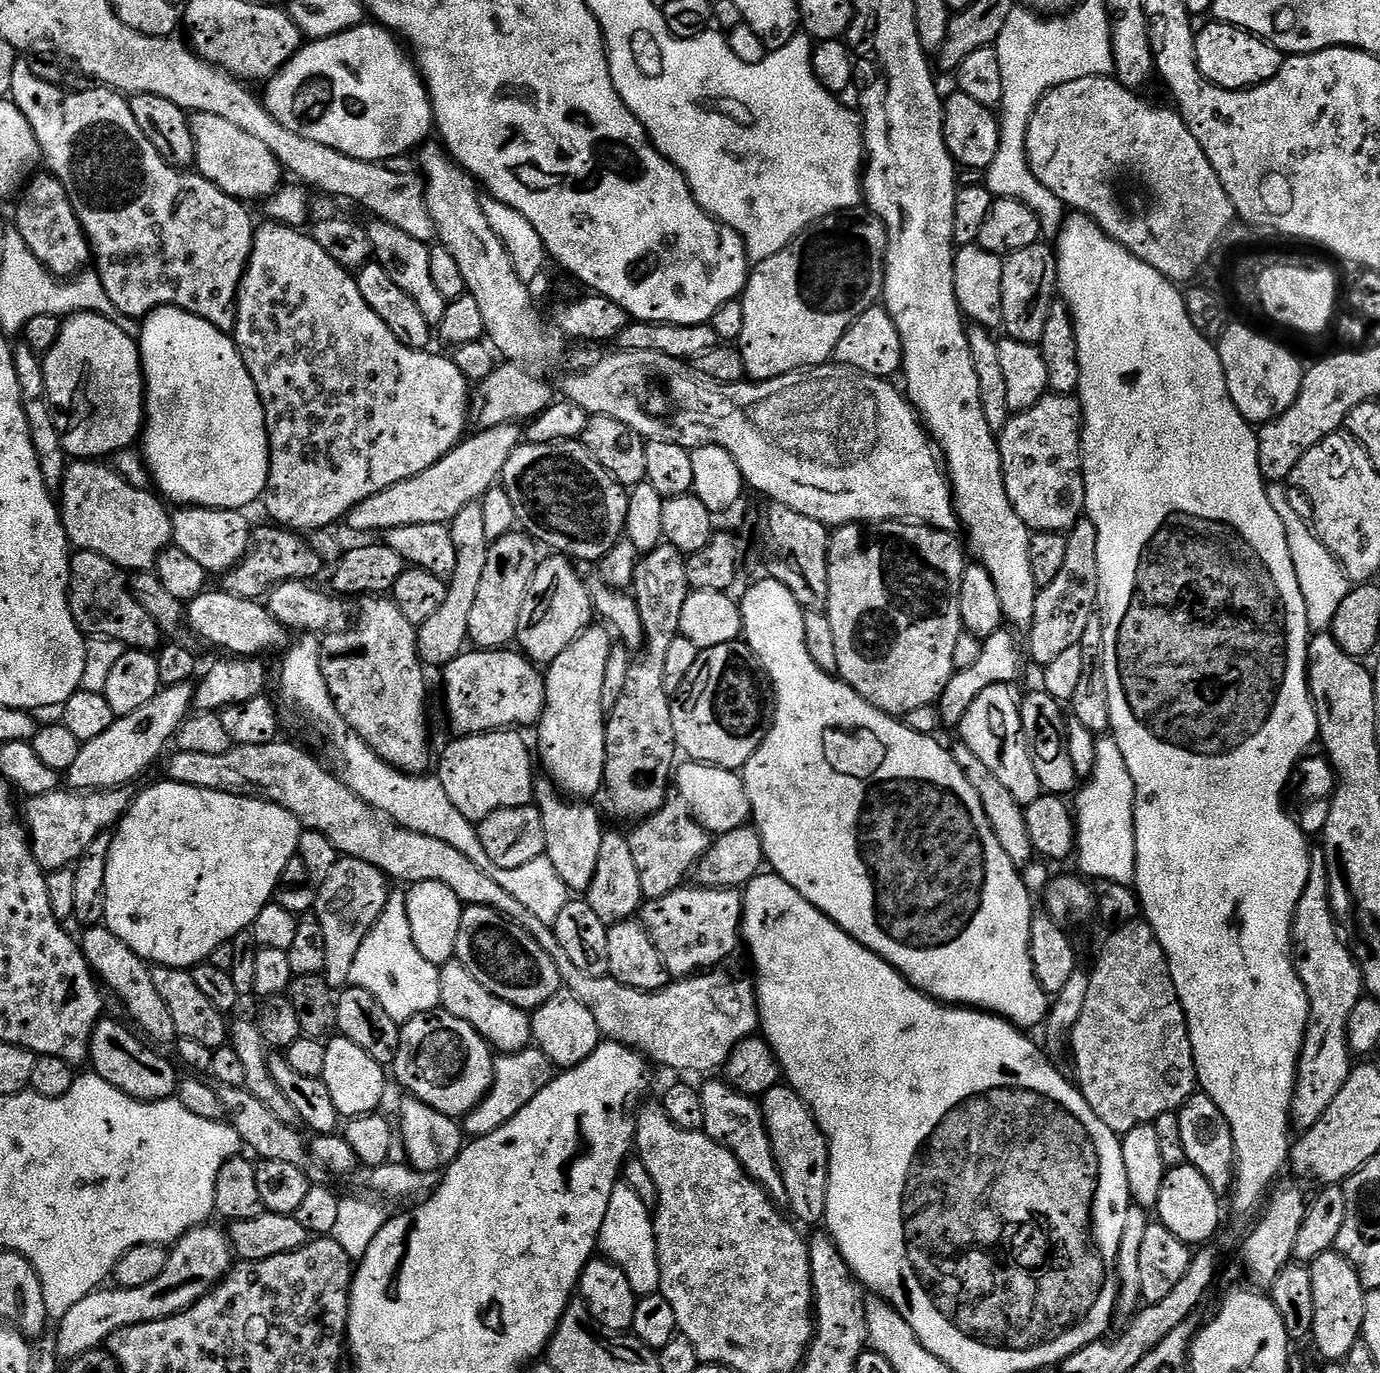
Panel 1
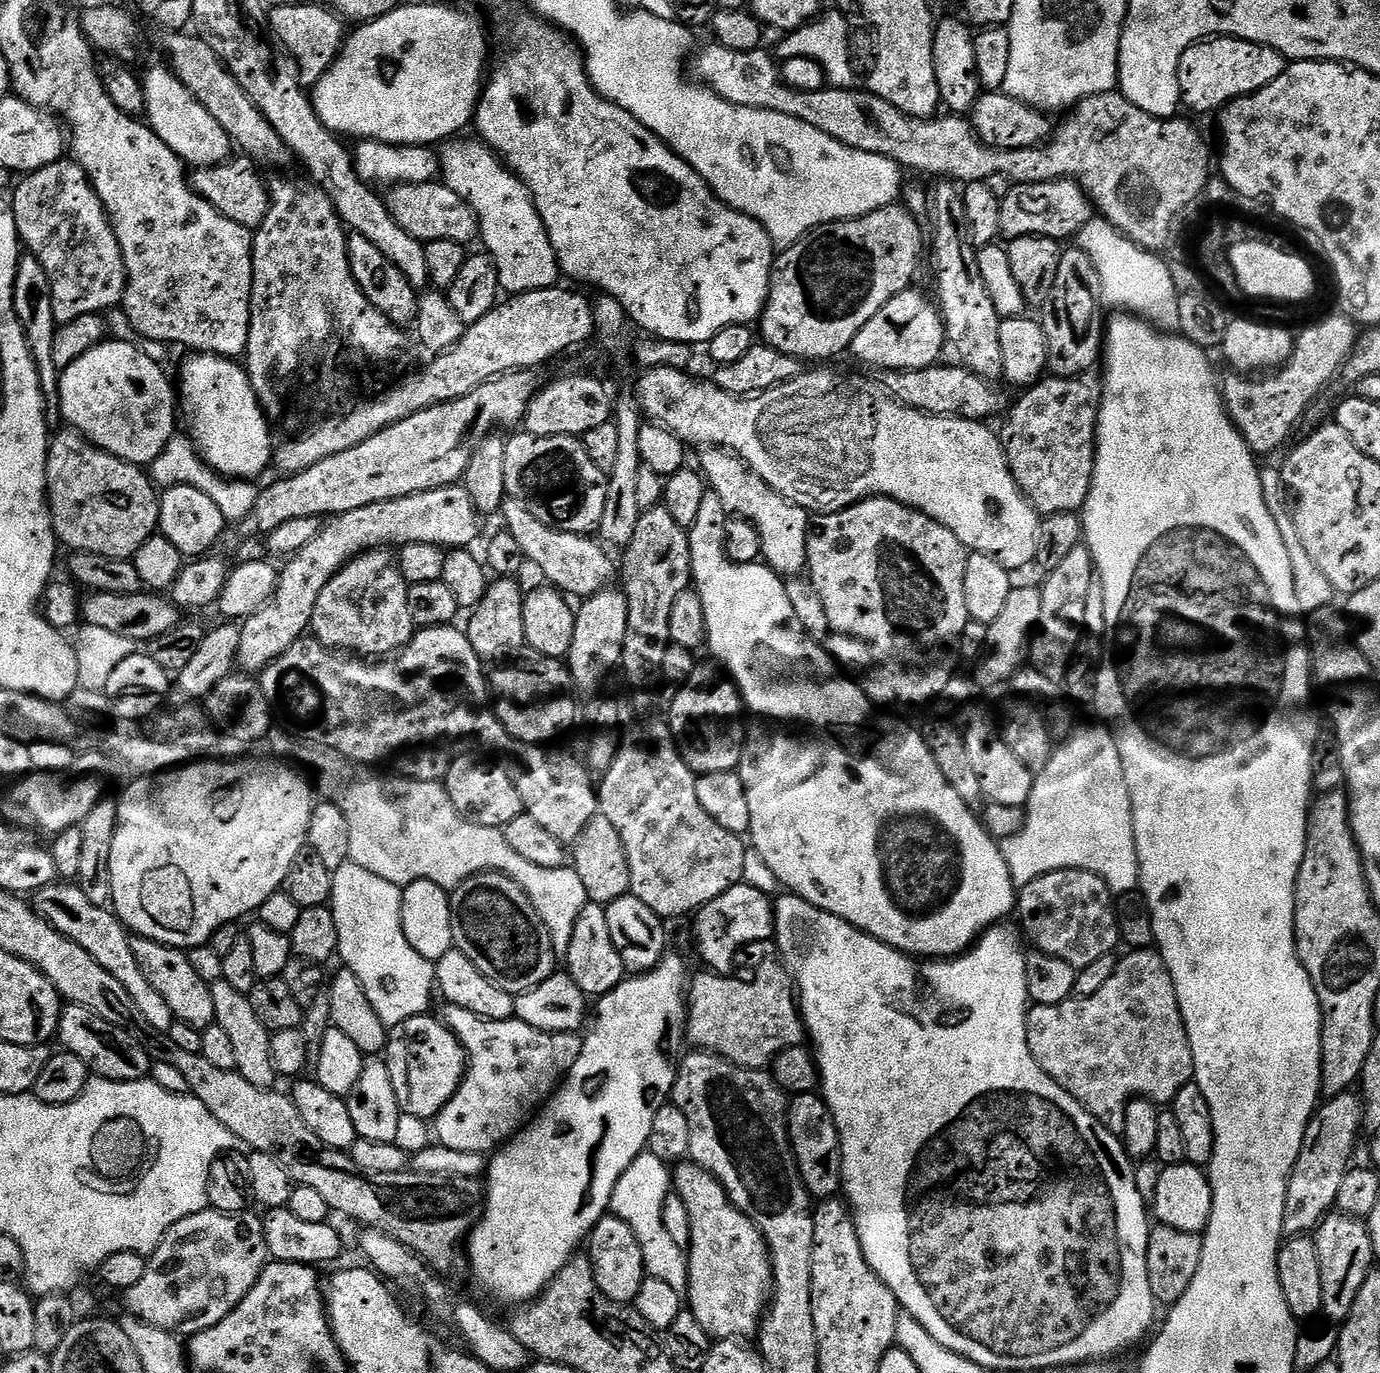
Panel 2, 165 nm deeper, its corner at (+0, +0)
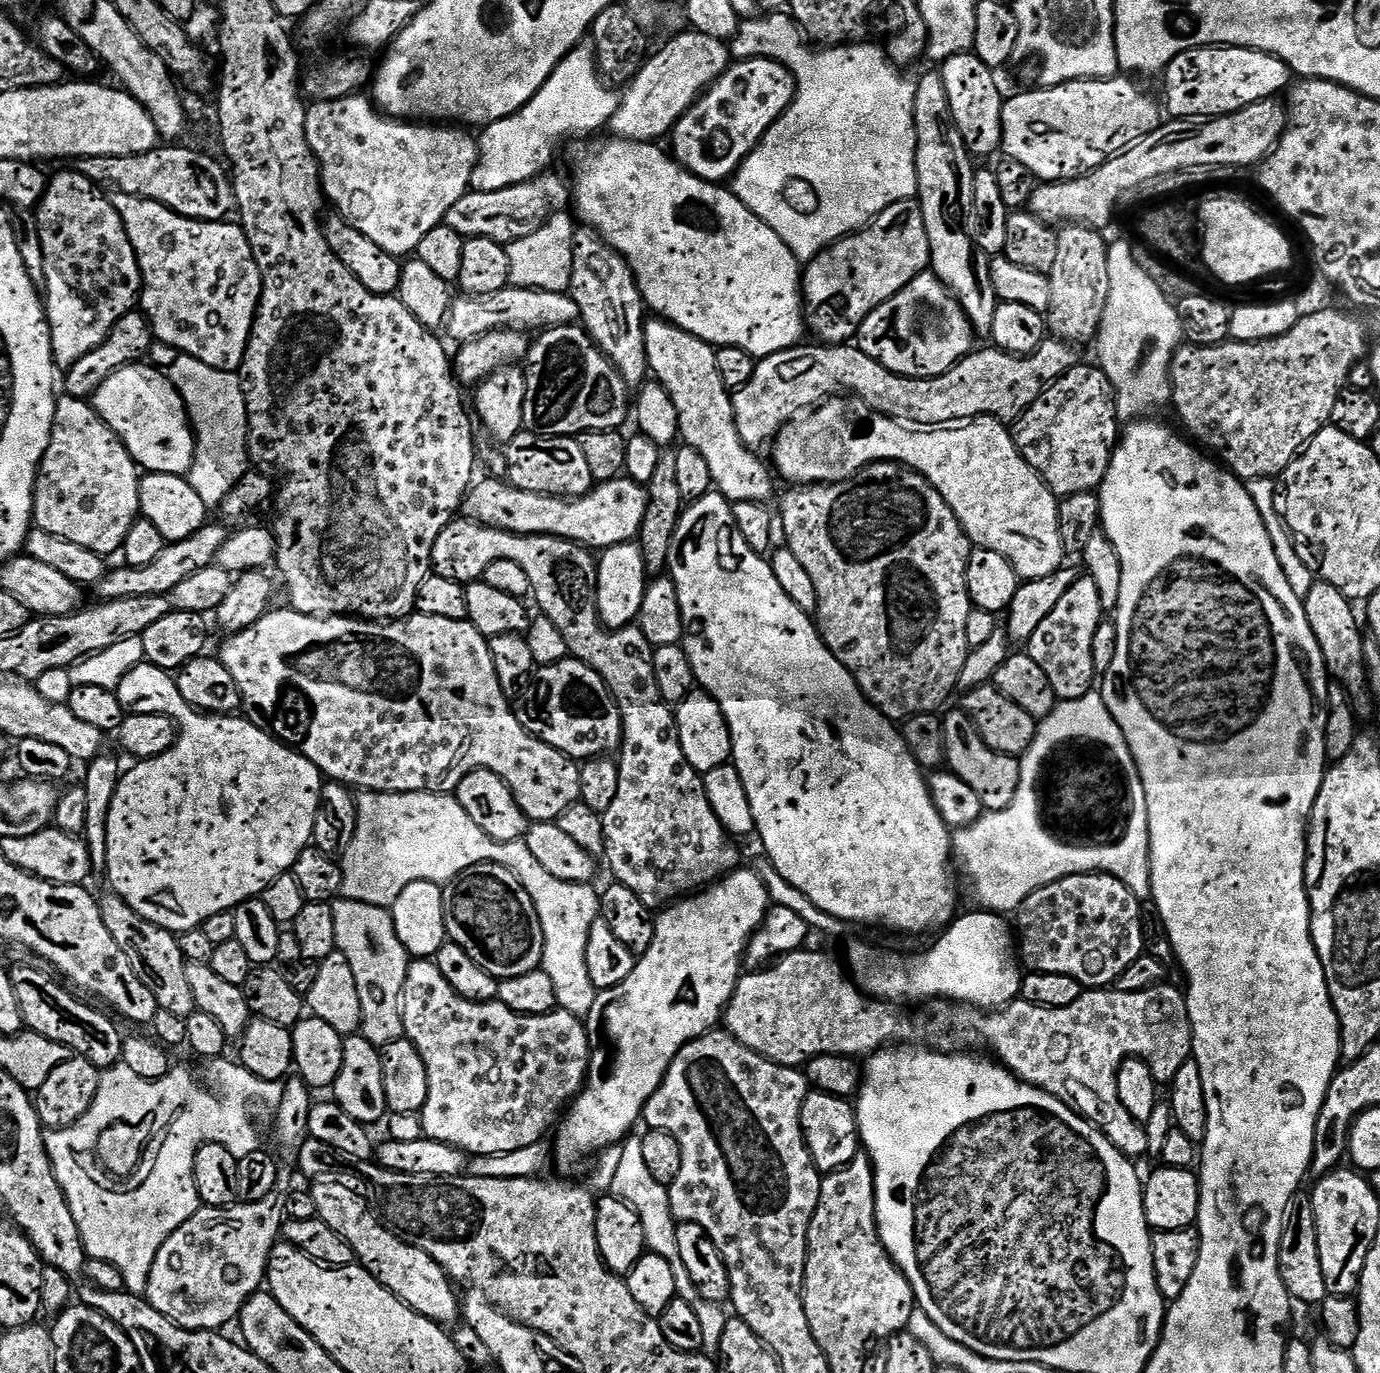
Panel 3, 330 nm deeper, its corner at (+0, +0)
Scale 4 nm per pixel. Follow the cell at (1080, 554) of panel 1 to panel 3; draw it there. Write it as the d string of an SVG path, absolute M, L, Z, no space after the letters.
M1084 574L1074 582L1074 586L1070 586L1070 590L1066 590L1066 594L1062 594L1058 606L1046 614L1042 626L1038 626L1028 640L1027 654L1042 666L1046 678L1050 678L1057 701L1077 700L1093 691L1092 679L1096 680L1098 676L1094 666L1094 634L1105 616L1102 602L1098 599L1098 586L1094 586L1092 579Z

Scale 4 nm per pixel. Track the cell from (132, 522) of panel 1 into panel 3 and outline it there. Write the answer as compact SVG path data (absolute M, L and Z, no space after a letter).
M67 394L61 395L54 410L50 446L46 446L40 467L36 469L36 488L32 491L35 527L46 530L46 534L58 534L58 538L66 538L66 542L86 546L86 550L94 550L99 556L111 557L111 552L119 553L123 549L130 526L141 519L141 479L142 472L136 461L91 403Z

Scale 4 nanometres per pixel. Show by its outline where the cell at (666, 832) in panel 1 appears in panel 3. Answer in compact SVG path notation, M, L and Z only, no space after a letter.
M453 518L446 530L438 534L438 542L434 542L432 572L467 586L483 577L490 562L499 560L518 562L518 566L526 570L532 587L531 595L536 596L540 603L539 611L550 618L554 626L558 626L558 630L562 630L569 657L582 661L600 675L620 711L624 739L618 756L618 794L610 810L602 814L603 859L608 860L608 868L612 871L611 879L626 886L626 890L634 890L634 894L638 894L638 898L642 898L648 908L660 910L737 871L742 864L740 852L736 849L737 841L724 829L722 822L718 822L706 798L703 775L696 772L690 762L686 762L686 754L682 754L682 742L678 738L673 705L665 704L662 690L658 690L658 678L654 678L652 643L638 626L611 629L604 627L604 623L600 621L596 597L597 557L583 544L564 540L560 536L519 536L480 524L477 520Z

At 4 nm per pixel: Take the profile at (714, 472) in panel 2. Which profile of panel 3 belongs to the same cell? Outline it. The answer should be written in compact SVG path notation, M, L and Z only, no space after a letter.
M659 318L645 319L645 321L644 321L644 345L646 346L646 358L648 359L649 373L651 373L651 375L654 377L655 383L661 384L661 386L663 386L663 388L666 390L666 394L670 394L670 399L672 399L672 401L674 402L674 406L678 410L678 426L680 427L680 440L683 441L683 443L685 445L687 445L687 447L693 448L694 450L698 450L698 454L702 454L702 458L706 458L706 462L709 463L709 465L710 465L710 474L712 475L712 482L713 482L715 491L719 492L721 496L725 496L725 498L729 502L731 502L732 504L737 504L738 502L758 502L759 504L768 504L769 501L771 501L771 499L770 499L771 496L774 495L776 492L776 484L774 481L772 481L773 473L770 471L770 468L769 468L770 473L768 473L767 466L764 465L763 462L760 461L758 457L756 457L759 455L757 455L757 453L755 451L753 451L753 449L747 448L744 445L744 443L742 442L742 438L740 437L740 431L738 430L738 426L736 425L736 419L734 418L734 406L732 405L732 392L730 391L730 389L726 385L724 385L724 383L722 382L721 376L719 376L719 374L718 374L718 362L716 361L716 348L713 347L713 345L711 345L711 344L707 344L702 338L698 338L694 334L690 334L689 332L687 332L686 330L682 330L678 326L674 326L673 324L669 324L667 320L662 320Z

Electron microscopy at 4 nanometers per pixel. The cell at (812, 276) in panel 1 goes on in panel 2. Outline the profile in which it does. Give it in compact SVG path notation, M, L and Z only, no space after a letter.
M897 202L877 212L853 220L835 220L820 224L798 242L787 245L775 257L768 301L758 321L763 343L801 362L832 360L851 349L854 334L898 294L913 287L916 267L920 264L920 226L917 217L903 203Z

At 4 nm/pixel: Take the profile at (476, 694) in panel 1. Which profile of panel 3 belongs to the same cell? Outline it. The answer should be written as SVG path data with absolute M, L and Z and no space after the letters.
M569 658L543 665L524 689L520 702L515 713L524 729L563 756L583 762L615 753L621 747L624 731L618 706L606 682L580 660Z

